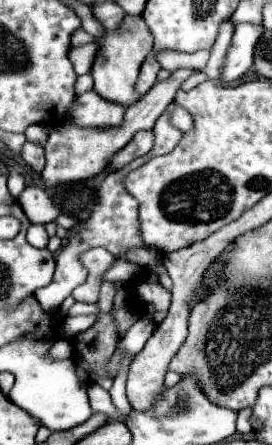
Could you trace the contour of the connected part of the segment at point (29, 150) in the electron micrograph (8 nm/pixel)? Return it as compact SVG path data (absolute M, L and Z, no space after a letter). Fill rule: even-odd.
M27 141L25 147L23 147L21 157L25 159L25 163L27 163L35 173L41 173L41 171L43 171L43 167L45 167L45 151L43 151L43 147Z

